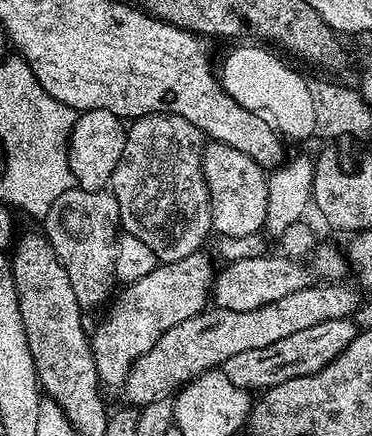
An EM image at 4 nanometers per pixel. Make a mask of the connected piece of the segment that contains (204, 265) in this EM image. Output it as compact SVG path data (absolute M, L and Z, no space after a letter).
M205 250L192 253L175 263L164 263L157 267L148 277L140 277L140 281L127 283L117 292L116 298L109 304L110 312L102 319L102 324L92 331L92 346L94 348L94 360L96 361L96 373L99 384L103 388L120 389L126 383L128 373L132 365L141 355L148 353L156 341L172 325L180 325L180 321L188 321L188 317L196 317L200 312L207 310L212 299L212 288L216 278L215 260Z

